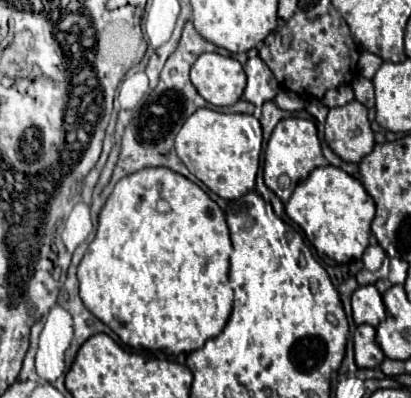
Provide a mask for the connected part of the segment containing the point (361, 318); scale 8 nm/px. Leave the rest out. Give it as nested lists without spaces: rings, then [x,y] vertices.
[[[364,285],[358,287],[352,293],[352,317],[354,323],[368,323],[372,327],[376,327],[382,319],[384,319],[384,303],[382,303],[382,295],[378,293],[378,289],[374,285]]]

